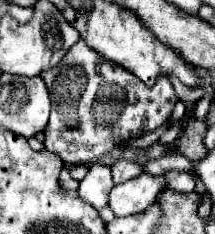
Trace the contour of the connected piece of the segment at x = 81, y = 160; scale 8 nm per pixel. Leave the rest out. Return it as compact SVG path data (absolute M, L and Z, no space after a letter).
M79 40L59 66L41 74L53 104L43 144L71 166L91 164L121 142L159 128L177 102L175 90L167 78L159 80L155 86L147 86L141 80L135 80L125 68L101 62L99 58L103 56L91 52L91 48Z

